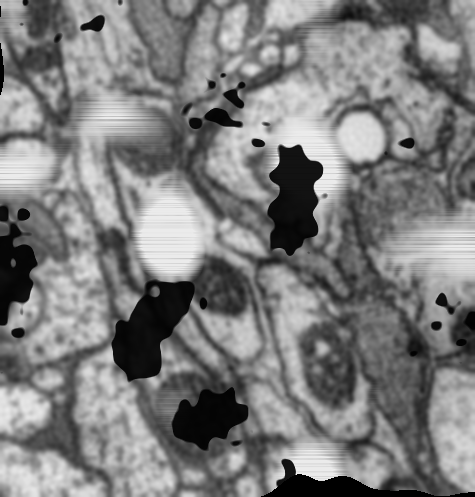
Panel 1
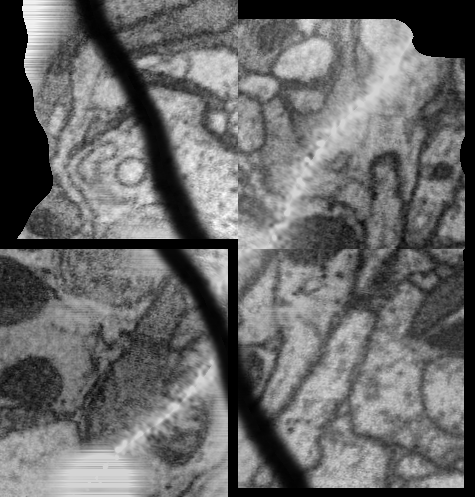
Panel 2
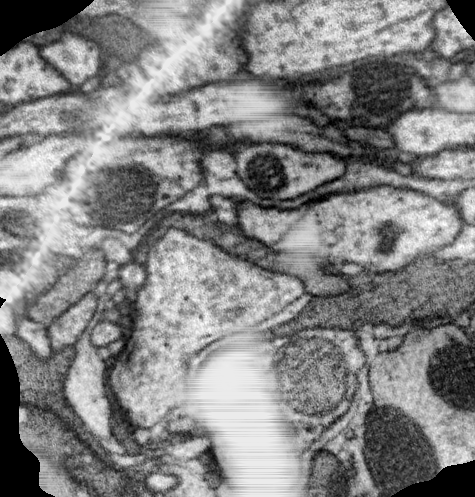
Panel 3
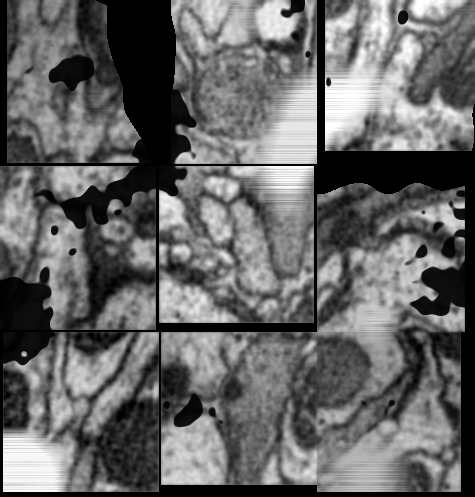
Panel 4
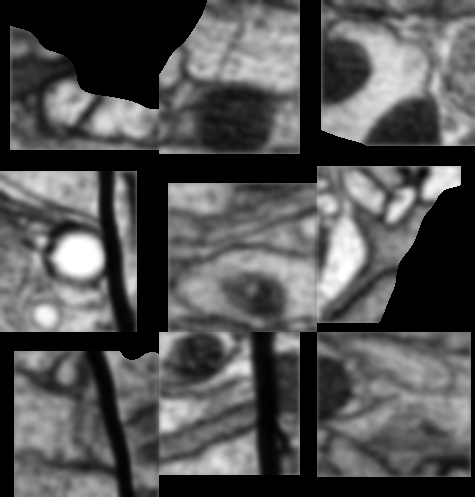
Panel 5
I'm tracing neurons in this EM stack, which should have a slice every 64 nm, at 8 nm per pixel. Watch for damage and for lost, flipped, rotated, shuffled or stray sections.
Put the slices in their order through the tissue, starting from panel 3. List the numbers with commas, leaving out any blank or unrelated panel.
3, 5, 2, 1, 4

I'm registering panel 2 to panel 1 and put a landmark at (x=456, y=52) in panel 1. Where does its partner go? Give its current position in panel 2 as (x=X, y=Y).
(x=103, y=89)

